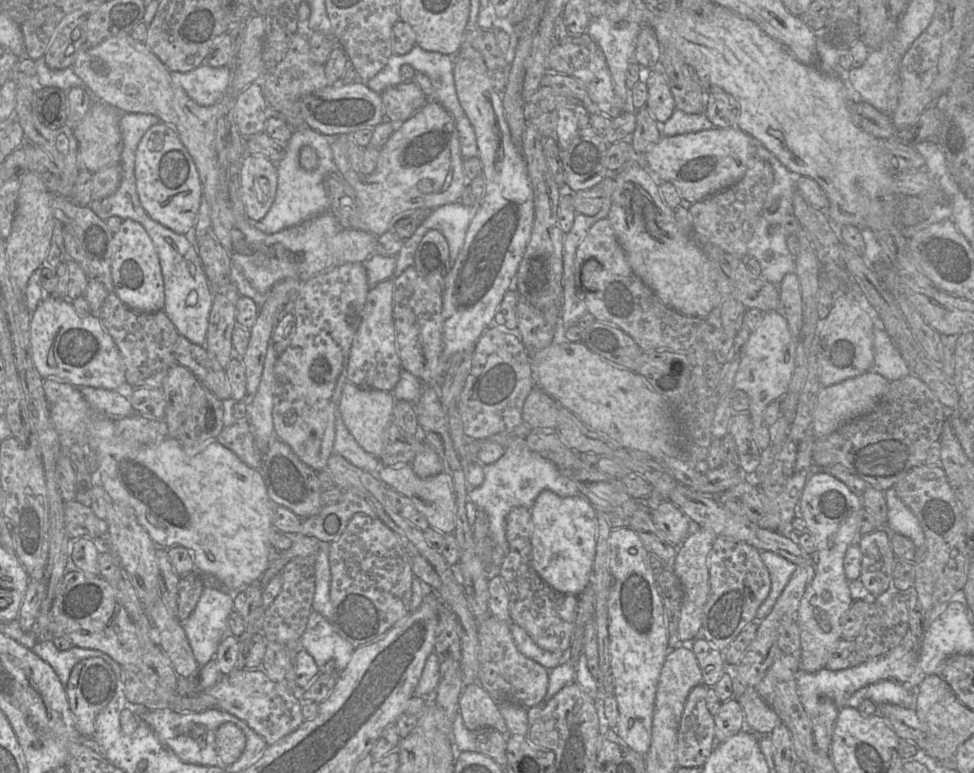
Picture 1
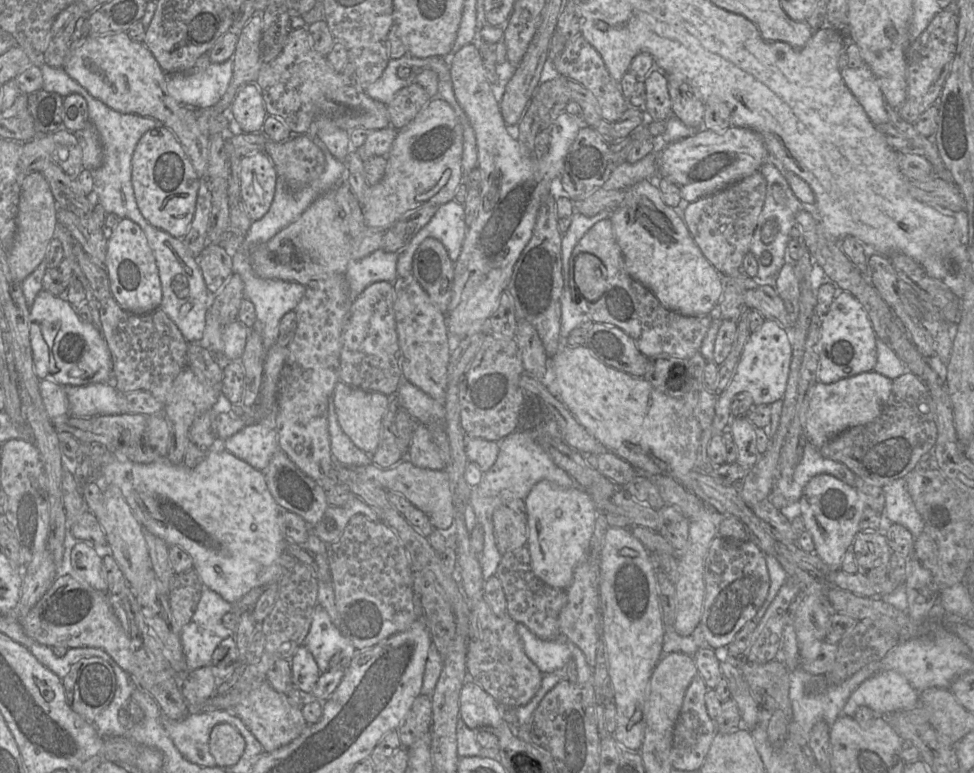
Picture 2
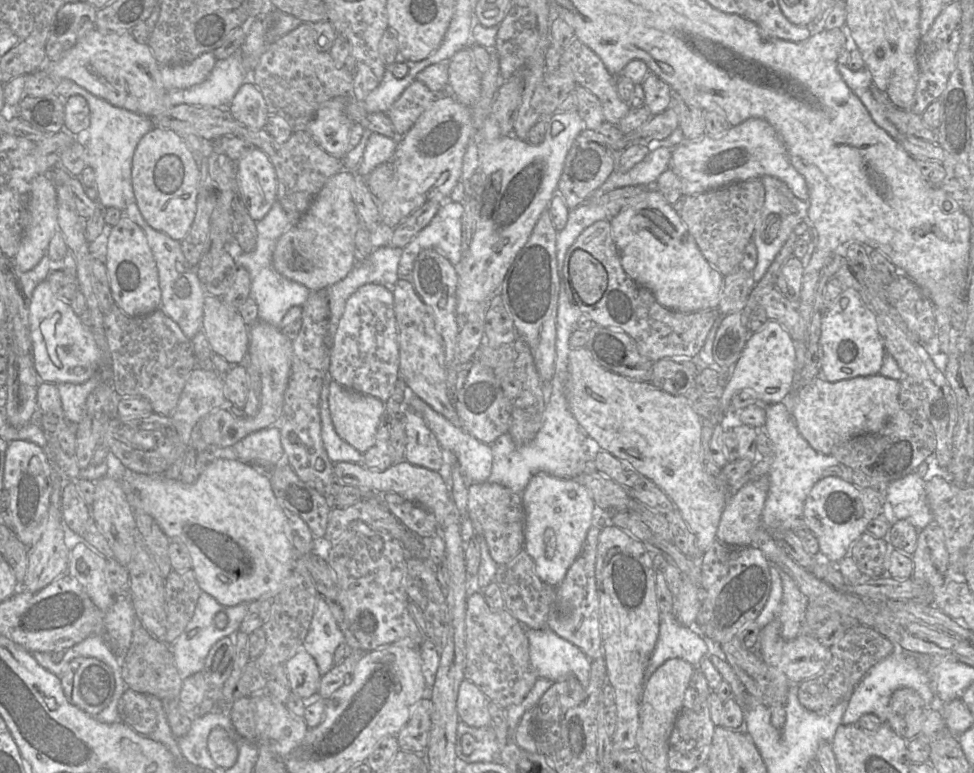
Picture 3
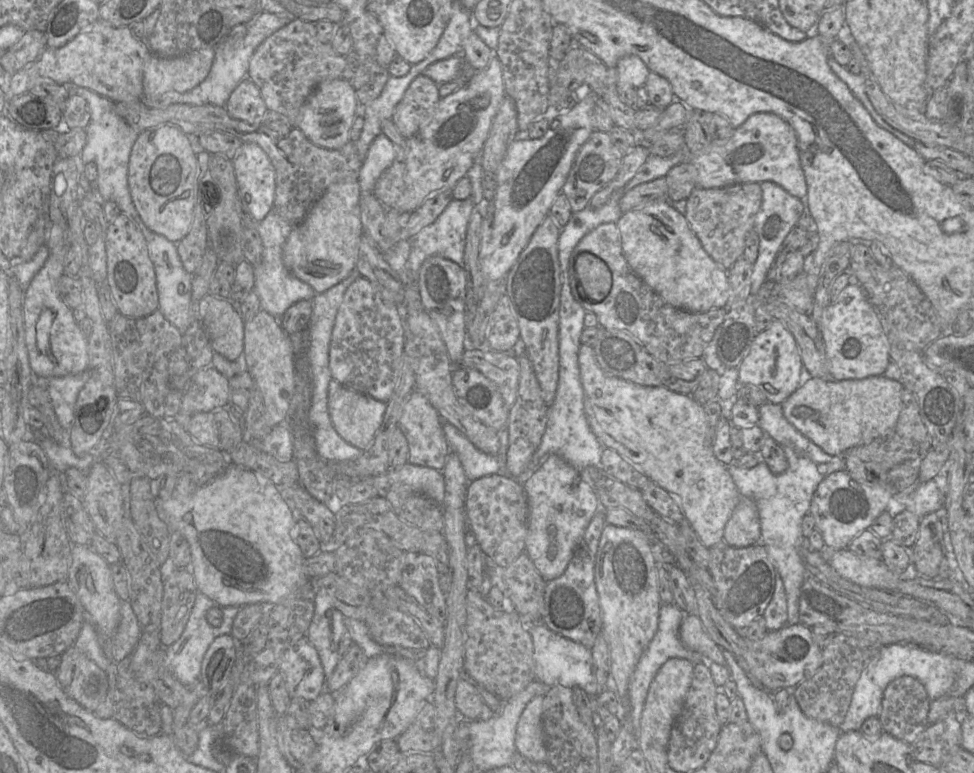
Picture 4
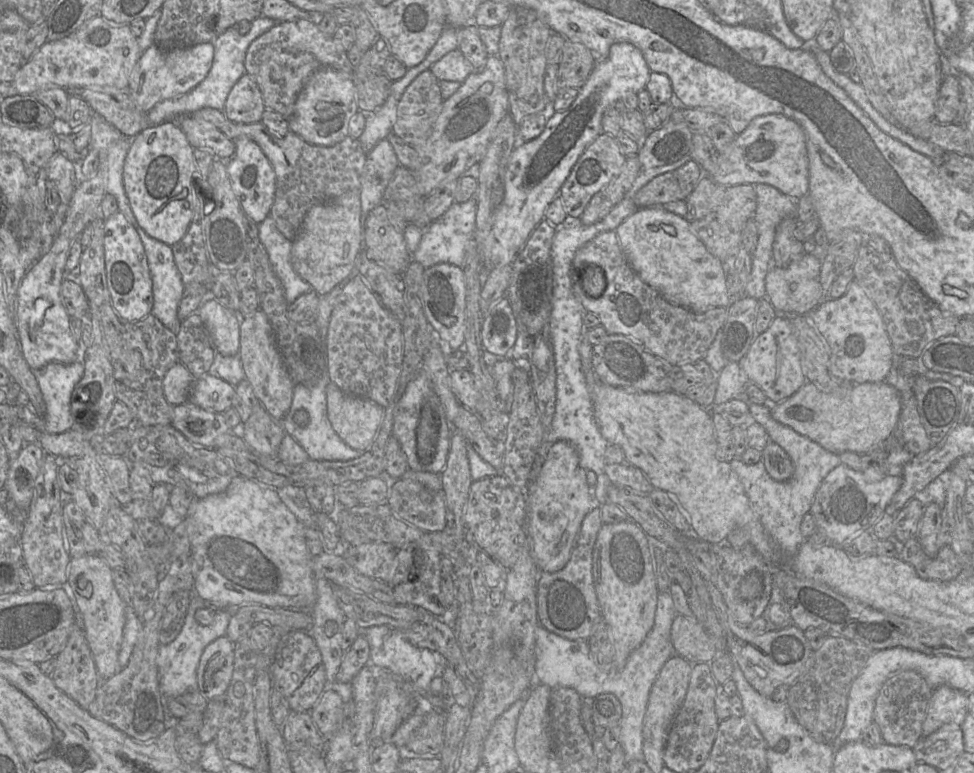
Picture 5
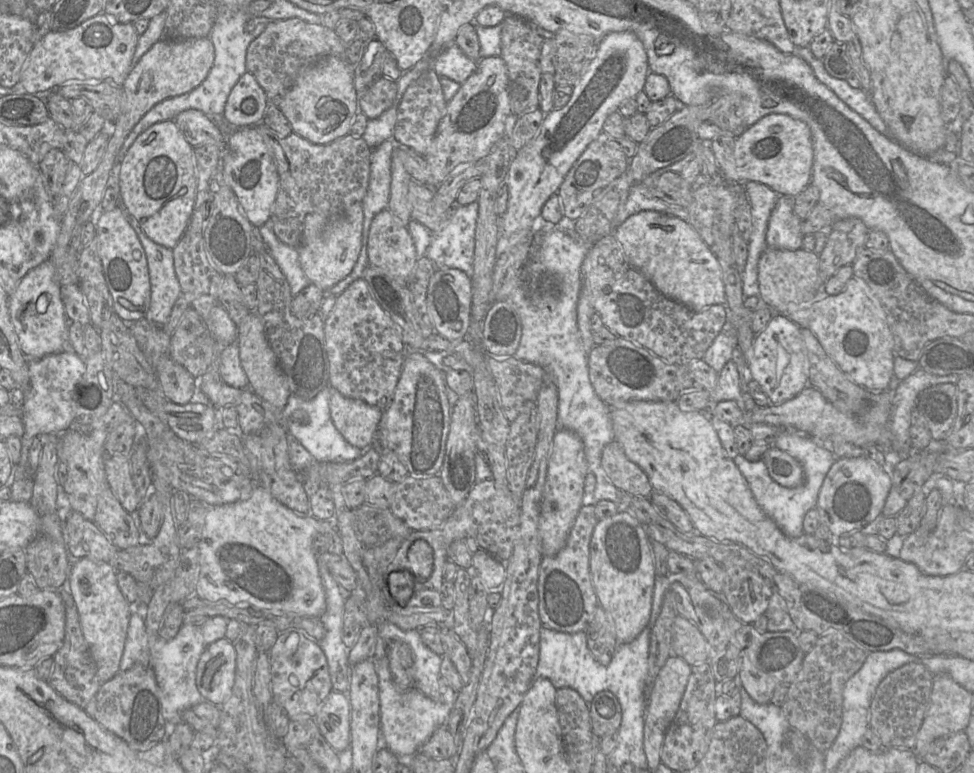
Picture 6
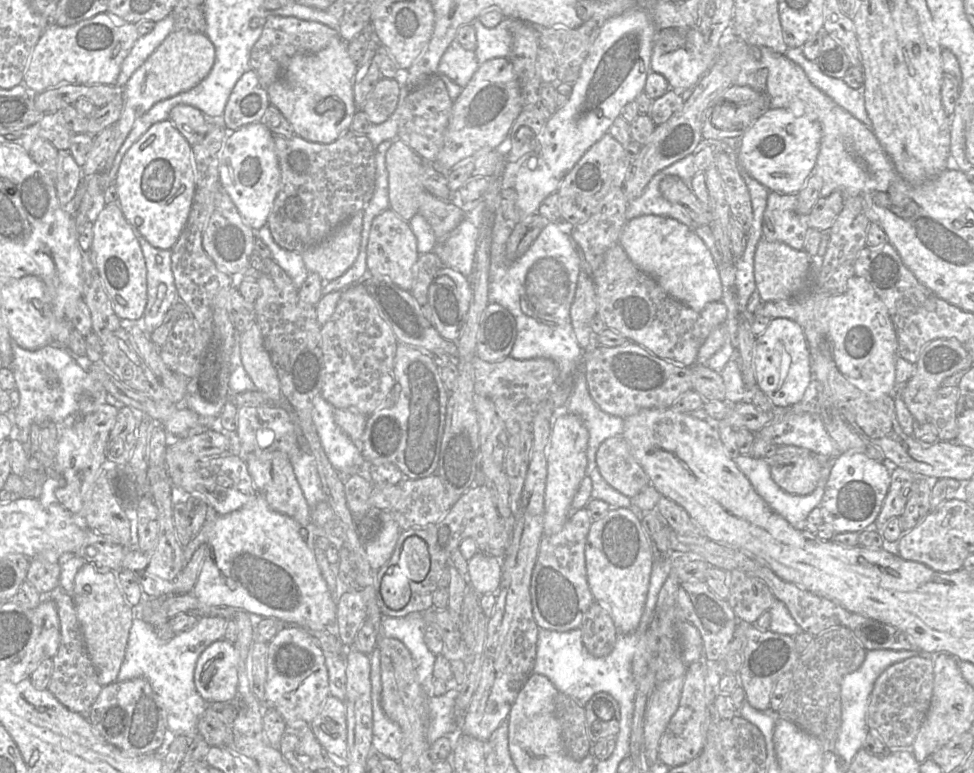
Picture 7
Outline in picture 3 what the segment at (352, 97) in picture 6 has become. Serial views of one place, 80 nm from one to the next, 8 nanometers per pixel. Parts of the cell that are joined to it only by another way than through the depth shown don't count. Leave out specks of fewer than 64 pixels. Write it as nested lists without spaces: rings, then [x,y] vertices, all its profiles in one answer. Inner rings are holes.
[[[335,97],[324,102],[308,124],[307,132],[327,153],[343,158],[349,151],[353,122],[344,112],[348,97]]]

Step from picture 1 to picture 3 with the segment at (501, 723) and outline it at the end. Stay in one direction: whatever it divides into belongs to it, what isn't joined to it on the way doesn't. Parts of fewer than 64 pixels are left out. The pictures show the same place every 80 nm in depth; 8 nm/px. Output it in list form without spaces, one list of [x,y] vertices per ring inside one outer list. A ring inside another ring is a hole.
[[[464,679],[459,687],[457,711],[461,721],[472,727],[490,726],[492,719],[488,710],[490,700],[471,681]]]

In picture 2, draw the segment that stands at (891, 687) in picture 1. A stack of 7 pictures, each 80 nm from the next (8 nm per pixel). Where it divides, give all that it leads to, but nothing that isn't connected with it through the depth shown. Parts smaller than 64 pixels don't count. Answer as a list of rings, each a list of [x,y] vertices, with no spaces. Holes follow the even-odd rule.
[[[893,670],[881,671],[862,682],[846,702],[842,714],[854,717],[858,707],[868,706],[880,716],[920,706],[919,693]]]

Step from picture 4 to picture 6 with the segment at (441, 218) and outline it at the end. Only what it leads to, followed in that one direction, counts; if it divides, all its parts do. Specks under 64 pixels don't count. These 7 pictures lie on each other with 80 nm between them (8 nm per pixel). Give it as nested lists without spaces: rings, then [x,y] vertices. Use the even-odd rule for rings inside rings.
[[[478,200],[453,206],[445,226],[433,232],[425,256],[437,268],[455,268],[471,276],[478,209]]]

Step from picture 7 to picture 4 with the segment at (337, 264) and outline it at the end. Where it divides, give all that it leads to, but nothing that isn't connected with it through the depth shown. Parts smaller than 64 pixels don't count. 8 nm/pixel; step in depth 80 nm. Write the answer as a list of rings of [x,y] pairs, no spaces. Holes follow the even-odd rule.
[[[358,180],[331,184],[312,204],[305,218],[288,234],[283,246],[283,263],[294,276],[310,285],[316,294],[327,291],[356,271],[363,234],[360,195]]]

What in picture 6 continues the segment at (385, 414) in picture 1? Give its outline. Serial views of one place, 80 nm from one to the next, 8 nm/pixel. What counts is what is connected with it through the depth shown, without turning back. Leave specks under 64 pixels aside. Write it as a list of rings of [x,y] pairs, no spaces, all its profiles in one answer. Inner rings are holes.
[[[334,388],[330,391],[329,407],[335,427],[351,445],[366,450],[376,440],[383,409],[345,397]]]

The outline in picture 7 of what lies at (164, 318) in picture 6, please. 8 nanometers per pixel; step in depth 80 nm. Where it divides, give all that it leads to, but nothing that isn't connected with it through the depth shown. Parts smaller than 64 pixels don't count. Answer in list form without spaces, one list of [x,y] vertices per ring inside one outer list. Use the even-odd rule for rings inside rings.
[[[135,230],[147,268],[147,303],[141,324],[150,334],[163,321],[167,311],[180,300],[171,267],[171,250],[153,247]]]

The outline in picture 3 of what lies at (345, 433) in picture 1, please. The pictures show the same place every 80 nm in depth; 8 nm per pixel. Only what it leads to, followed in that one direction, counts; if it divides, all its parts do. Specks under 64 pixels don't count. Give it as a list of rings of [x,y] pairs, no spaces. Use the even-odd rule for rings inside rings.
[[[327,381],[320,394],[321,437],[324,448],[332,463],[351,462],[362,463],[363,454],[337,434],[329,409],[329,381]]]

